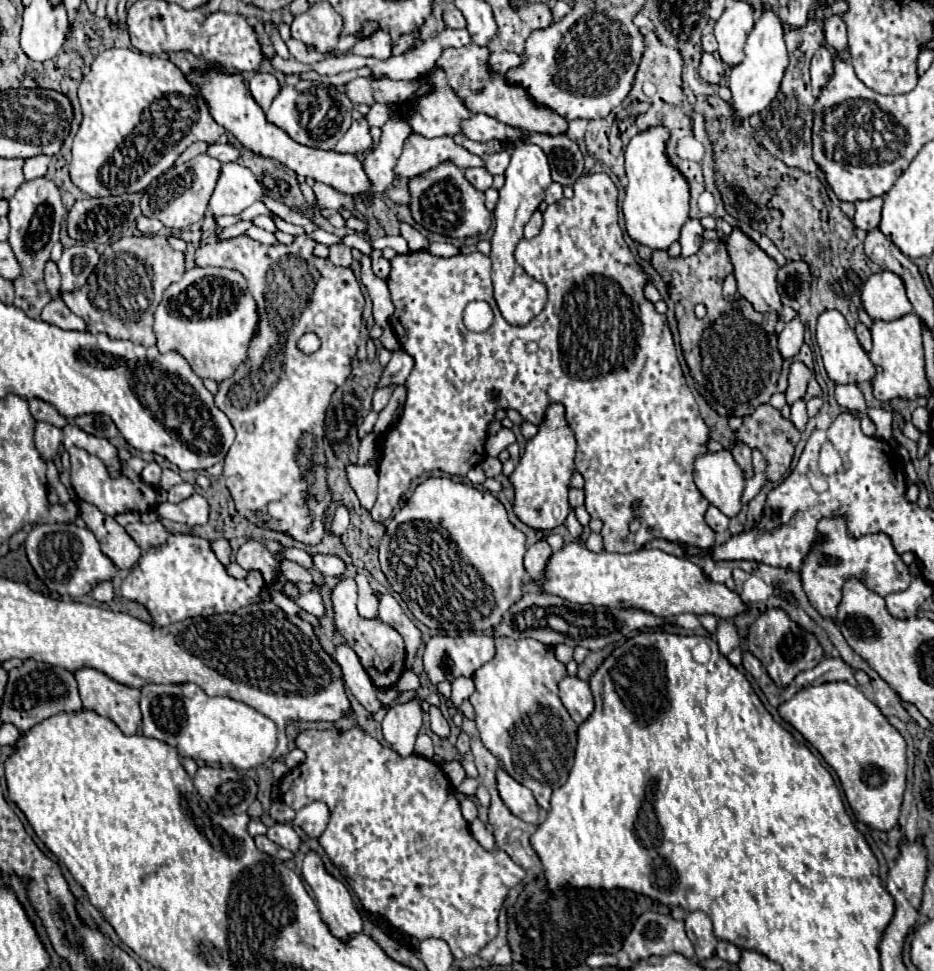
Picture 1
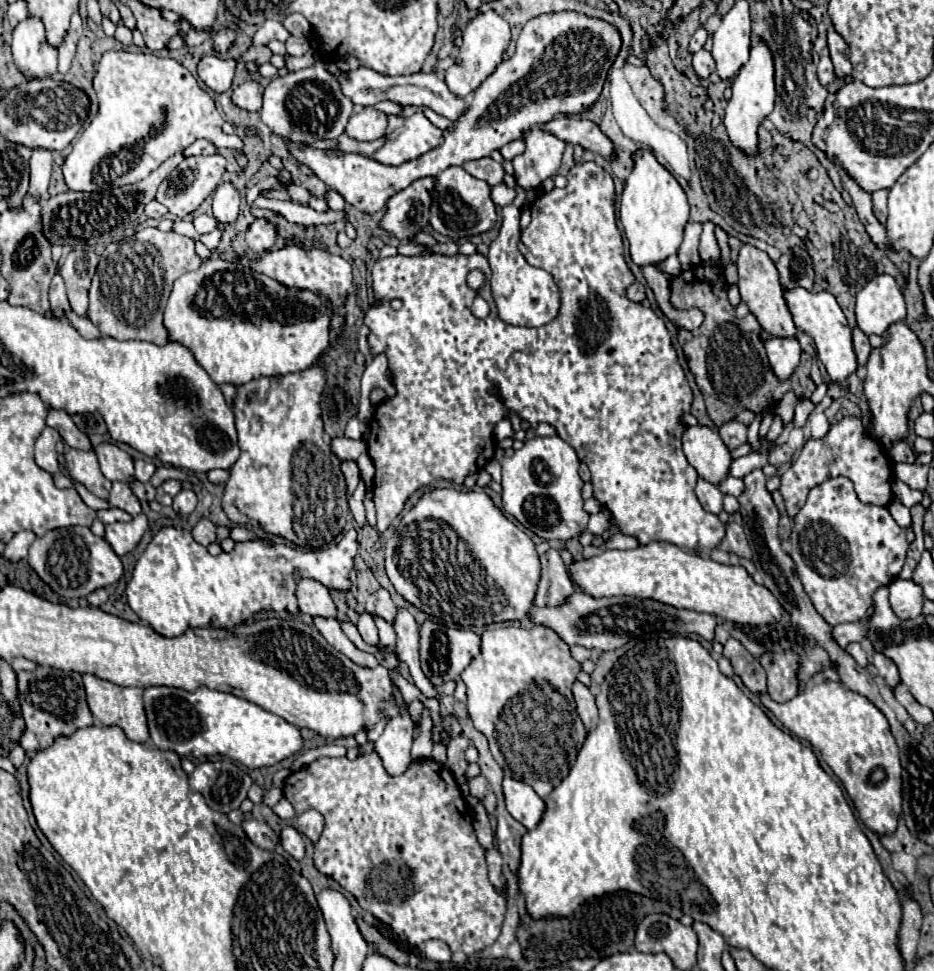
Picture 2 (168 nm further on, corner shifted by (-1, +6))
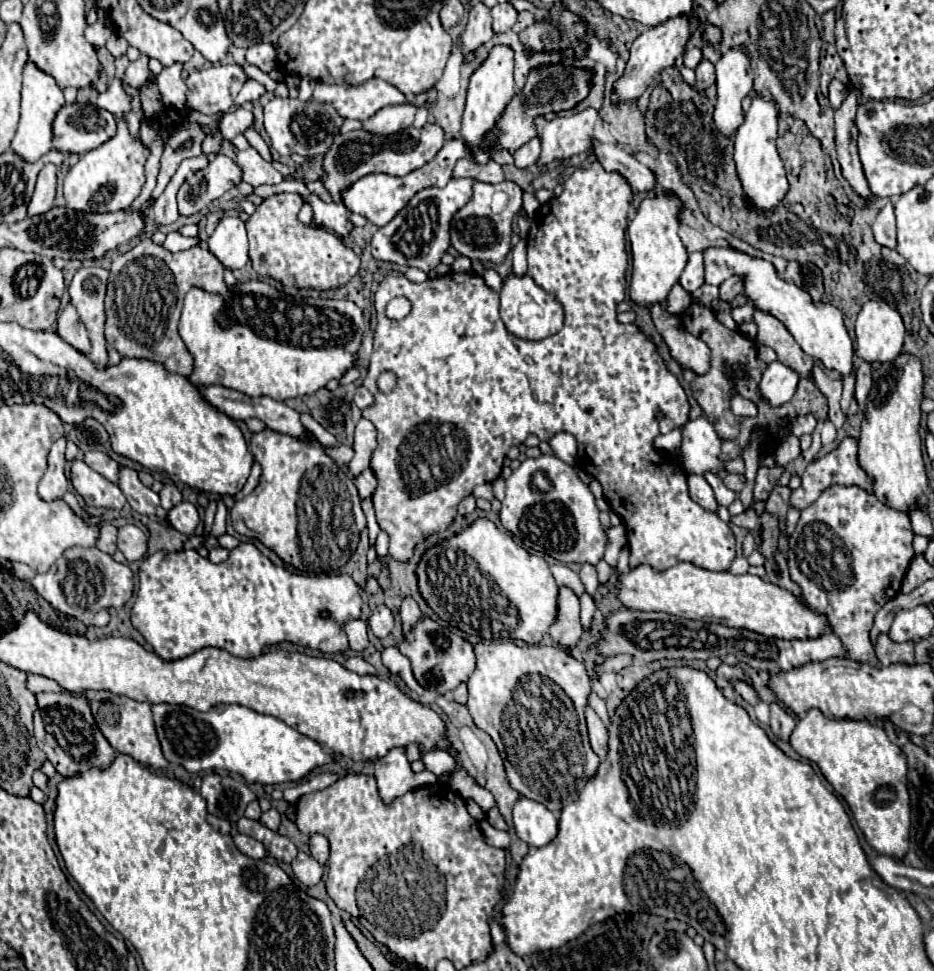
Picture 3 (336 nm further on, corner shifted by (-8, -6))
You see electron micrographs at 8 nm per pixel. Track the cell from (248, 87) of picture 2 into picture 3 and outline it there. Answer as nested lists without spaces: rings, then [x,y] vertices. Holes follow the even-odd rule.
[[[242,107],[234,109],[234,111],[228,111],[224,117],[220,117],[220,123],[218,123],[218,129],[222,133],[224,139],[234,139],[236,135],[244,133],[250,125],[252,125],[252,119],[254,115]]]

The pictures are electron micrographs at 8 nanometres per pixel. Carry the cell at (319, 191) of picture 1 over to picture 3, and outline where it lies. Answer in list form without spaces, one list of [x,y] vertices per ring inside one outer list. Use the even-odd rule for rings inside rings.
[[[278,193],[278,195],[262,199],[262,203],[256,207],[256,211],[246,221],[252,267],[260,277],[270,277],[270,279],[282,283],[284,287],[316,289],[316,291],[338,289],[338,287],[346,285],[358,273],[360,257],[337,235],[298,221],[296,215],[298,215],[302,205],[304,205],[304,201],[298,193]]]

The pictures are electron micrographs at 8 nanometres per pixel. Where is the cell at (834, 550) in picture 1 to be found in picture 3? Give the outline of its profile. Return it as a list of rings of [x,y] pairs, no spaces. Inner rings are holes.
[[[830,485],[802,511],[794,533],[788,539],[788,569],[800,587],[804,601],[824,613],[832,631],[848,647],[848,657],[878,665],[870,629],[874,615],[886,601],[900,593],[900,583],[914,557],[912,527],[904,513],[880,503],[872,493],[850,485]],[[840,539],[850,553],[850,569],[840,569]],[[820,543],[830,543],[832,551],[820,551]]]

